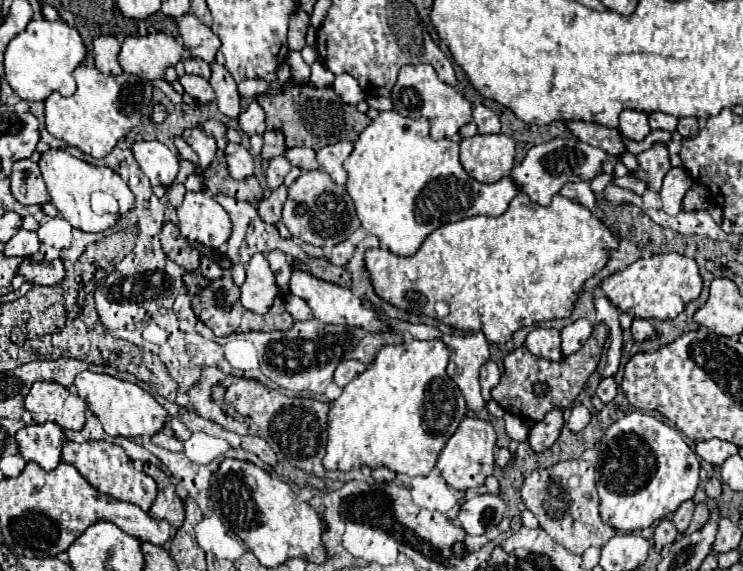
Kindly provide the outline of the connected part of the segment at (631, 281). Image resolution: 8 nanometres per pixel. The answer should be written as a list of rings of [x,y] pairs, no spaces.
[[[654,254],[650,258],[640,258],[628,268],[602,280],[600,288],[606,298],[620,310],[634,318],[646,320],[666,320],[676,318],[690,300],[696,300],[702,290],[702,278],[698,266],[692,258],[680,254]]]

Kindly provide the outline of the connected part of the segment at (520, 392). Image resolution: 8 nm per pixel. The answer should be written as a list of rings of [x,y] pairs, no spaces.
[[[604,322],[594,324],[592,336],[586,340],[586,344],[572,356],[564,358],[562,362],[548,362],[548,360],[536,358],[524,346],[516,348],[504,360],[504,374],[500,378],[500,384],[496,388],[492,388],[492,398],[506,412],[510,412],[518,418],[530,418],[534,422],[542,420],[554,408],[560,408],[560,410],[570,408],[570,404],[582,392],[590,374],[594,374],[594,370],[600,362],[600,354],[602,354],[608,332],[610,330]]]

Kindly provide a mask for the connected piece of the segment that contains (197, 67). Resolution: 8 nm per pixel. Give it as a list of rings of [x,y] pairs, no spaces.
[[[186,58],[184,60],[184,68],[188,74],[196,74],[196,76],[202,76],[202,78],[210,78],[210,64],[204,62],[204,60],[198,60],[198,58]]]

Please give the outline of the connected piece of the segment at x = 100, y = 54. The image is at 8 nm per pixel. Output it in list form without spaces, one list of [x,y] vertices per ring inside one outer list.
[[[100,36],[94,40],[94,60],[96,68],[106,76],[118,76],[122,74],[122,68],[118,64],[120,54],[120,42],[112,36]]]

